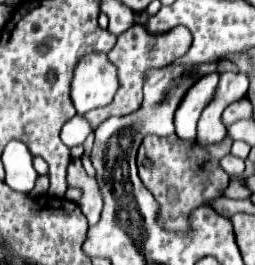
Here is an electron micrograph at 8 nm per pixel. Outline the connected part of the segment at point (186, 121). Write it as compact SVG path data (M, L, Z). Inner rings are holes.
M212 72L210 76L202 76L190 92L182 98L182 104L178 106L178 112L174 114L174 126L176 136L182 140L196 140L196 124L204 110L204 106L212 100L214 90L218 86L218 74Z

